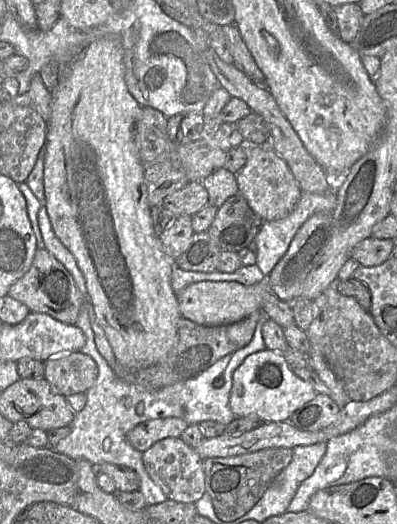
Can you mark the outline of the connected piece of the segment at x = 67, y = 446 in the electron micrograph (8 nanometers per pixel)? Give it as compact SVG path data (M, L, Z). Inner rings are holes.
M261 312L253 338L245 347L233 354L222 357L197 377L159 390L137 388L135 385L121 380L115 375L99 351L95 351L95 359L93 360L97 365L98 375L95 383L86 391L86 405L75 414L75 418L70 425L71 433L53 449L74 460L85 459L94 466L99 466L102 463L112 463L129 467L140 478L139 490L144 495L147 506L166 501L167 496L155 484L144 468L143 452L136 450L128 443L127 433L141 423L166 417L181 418L189 425L208 420L216 421L224 426L232 422L236 418L229 406L233 373L248 355L266 349L262 327L267 320L267 315ZM221 377L223 384L220 387L214 387L214 381Z

